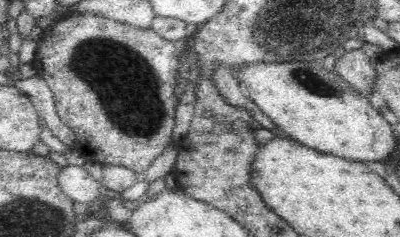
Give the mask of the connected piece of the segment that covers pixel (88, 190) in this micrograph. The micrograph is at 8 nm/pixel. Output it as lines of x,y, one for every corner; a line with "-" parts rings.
67,164
57,173
60,189
76,203
89,204
101,199
100,184
84,170
83,166

